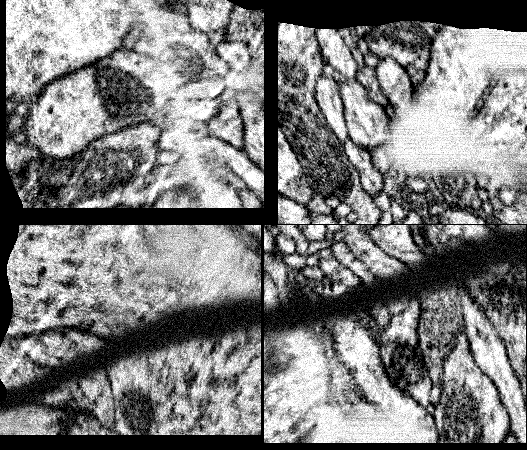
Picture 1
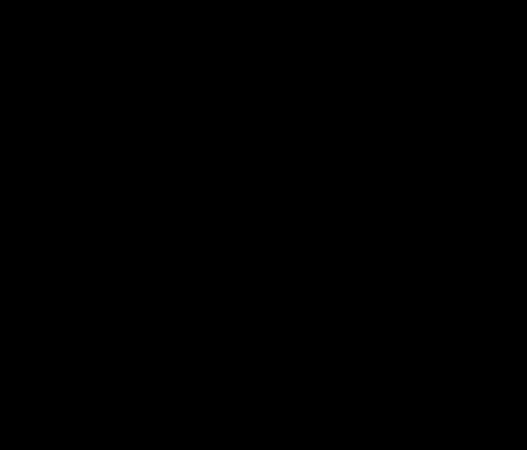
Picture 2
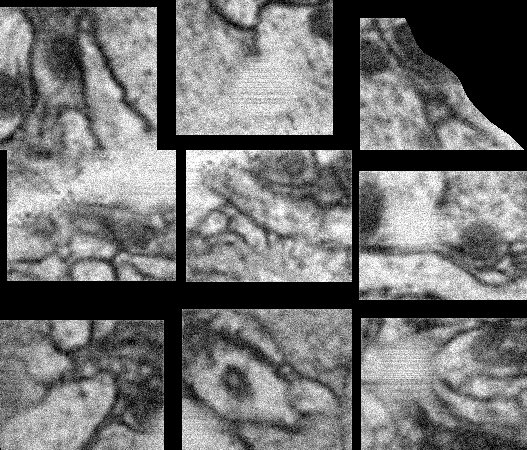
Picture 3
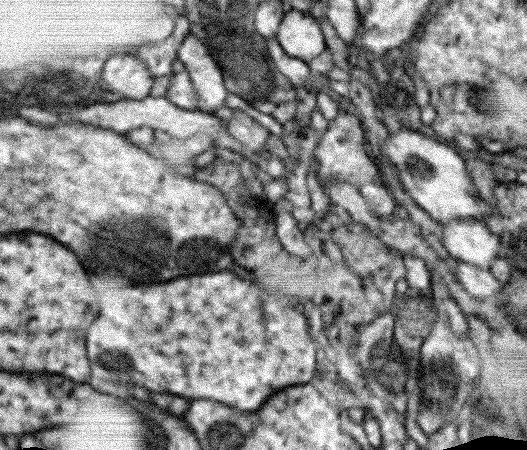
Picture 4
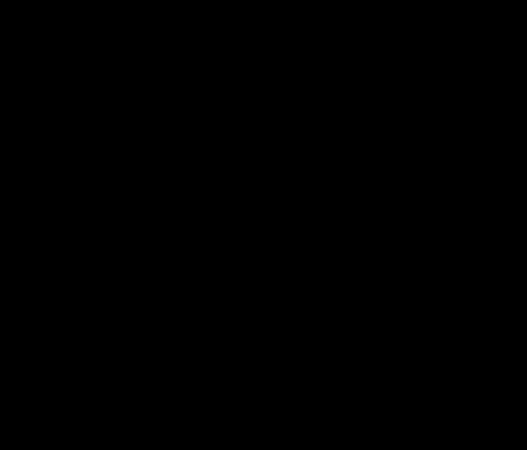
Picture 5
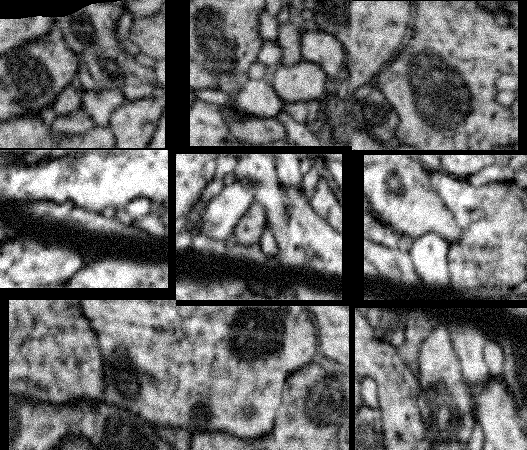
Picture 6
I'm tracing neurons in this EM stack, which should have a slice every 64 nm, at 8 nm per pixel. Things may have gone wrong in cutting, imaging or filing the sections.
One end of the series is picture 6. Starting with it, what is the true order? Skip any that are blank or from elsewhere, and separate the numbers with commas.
6, 3, 1, 4

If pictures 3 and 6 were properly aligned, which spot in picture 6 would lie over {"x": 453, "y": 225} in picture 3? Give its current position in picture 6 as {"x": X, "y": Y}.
{"x": 301, "y": 385}

